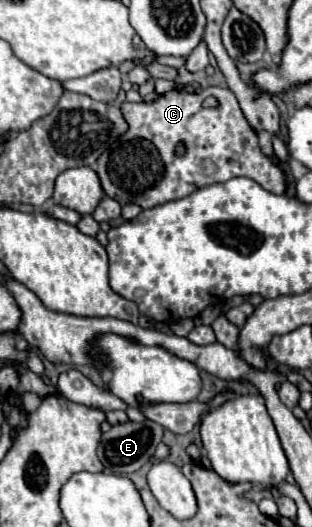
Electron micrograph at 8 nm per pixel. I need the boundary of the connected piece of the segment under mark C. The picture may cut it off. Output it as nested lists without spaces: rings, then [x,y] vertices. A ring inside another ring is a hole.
[[[206,88],[200,94],[172,90],[150,104],[124,102],[122,114],[130,130],[120,138],[120,148],[116,152],[104,152],[100,156],[96,170],[104,194],[112,196],[122,206],[138,204],[142,210],[156,208],[168,200],[190,196],[196,188],[226,182],[236,176],[248,176],[272,194],[284,194],[286,190],[284,172],[272,156],[260,150],[256,132],[252,132],[252,126],[244,120],[240,104],[228,88]],[[208,96],[216,96],[220,108],[204,108],[202,102]],[[178,144],[186,146],[186,154],[176,154]],[[202,158],[214,160],[218,168],[214,176],[204,176],[200,172]]]

